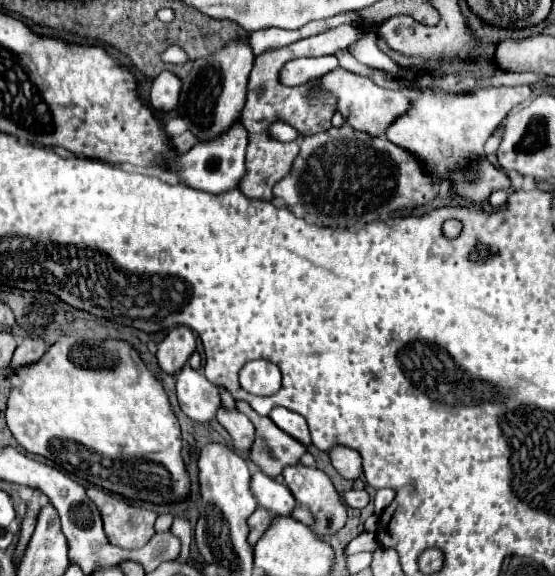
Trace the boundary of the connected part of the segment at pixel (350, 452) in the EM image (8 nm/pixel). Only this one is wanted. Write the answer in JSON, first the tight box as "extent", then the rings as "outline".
{"extent":[329,445,362,481],"outline":[[[337,445],[337,447],[333,447],[329,457],[341,477],[353,481],[362,475],[362,458],[356,450]]]}

